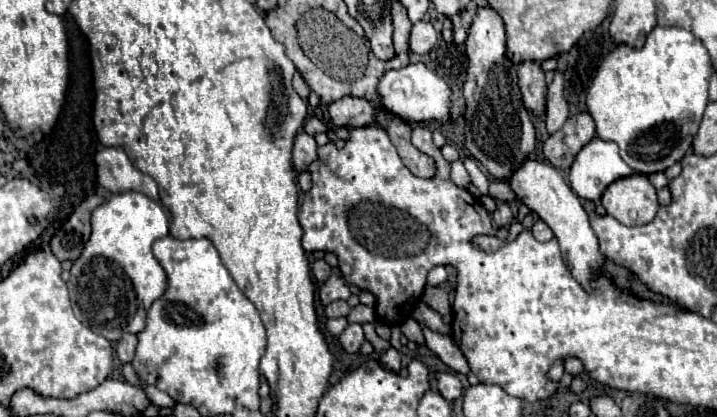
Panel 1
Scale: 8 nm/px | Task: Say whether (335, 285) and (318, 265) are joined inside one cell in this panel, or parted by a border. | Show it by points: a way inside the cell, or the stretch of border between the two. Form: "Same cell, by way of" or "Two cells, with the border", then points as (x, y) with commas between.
Two cells, with the border (319, 285), (321, 283), (324, 283), (330, 277), (331, 269)

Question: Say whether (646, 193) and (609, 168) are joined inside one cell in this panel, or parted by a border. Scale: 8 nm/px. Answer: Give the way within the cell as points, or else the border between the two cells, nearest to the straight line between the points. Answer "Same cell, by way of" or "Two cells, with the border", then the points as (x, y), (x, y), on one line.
Two cells, with the border (601, 203), (602, 196), (610, 184), (635, 173)

